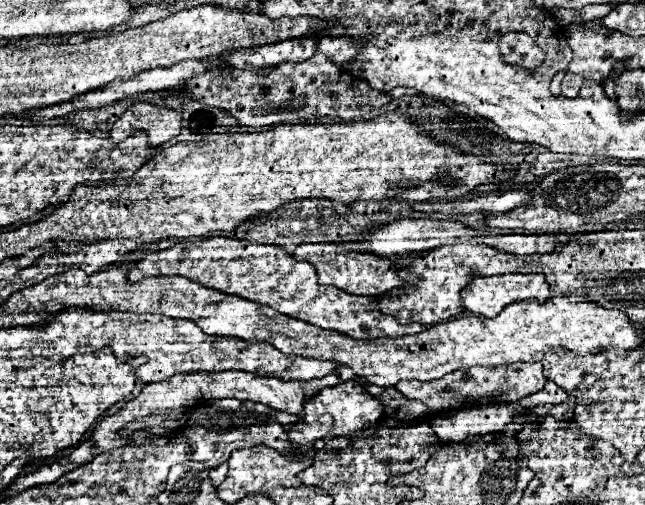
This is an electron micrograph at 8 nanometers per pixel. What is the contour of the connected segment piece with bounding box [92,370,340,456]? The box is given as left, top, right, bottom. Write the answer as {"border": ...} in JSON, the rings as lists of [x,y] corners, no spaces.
{"border":[[[228,370],[228,372],[192,372],[192,374],[176,374],[170,380],[164,382],[154,382],[154,384],[144,384],[142,392],[132,398],[130,402],[124,404],[124,408],[120,408],[116,414],[102,418],[94,432],[92,432],[92,452],[98,456],[102,452],[108,452],[116,446],[128,446],[132,442],[130,436],[122,436],[120,430],[134,422],[140,420],[144,416],[152,416],[168,410],[180,410],[180,408],[194,408],[206,400],[216,400],[216,398],[236,398],[236,400],[250,400],[250,402],[260,402],[266,404],[274,410],[282,410],[288,414],[302,414],[302,402],[304,398],[310,398],[314,394],[318,394],[322,388],[326,386],[336,386],[338,374],[332,372],[324,378],[318,380],[308,380],[308,382],[300,382],[300,380],[280,380],[274,376],[256,376],[250,372],[240,372],[240,370]]]}

